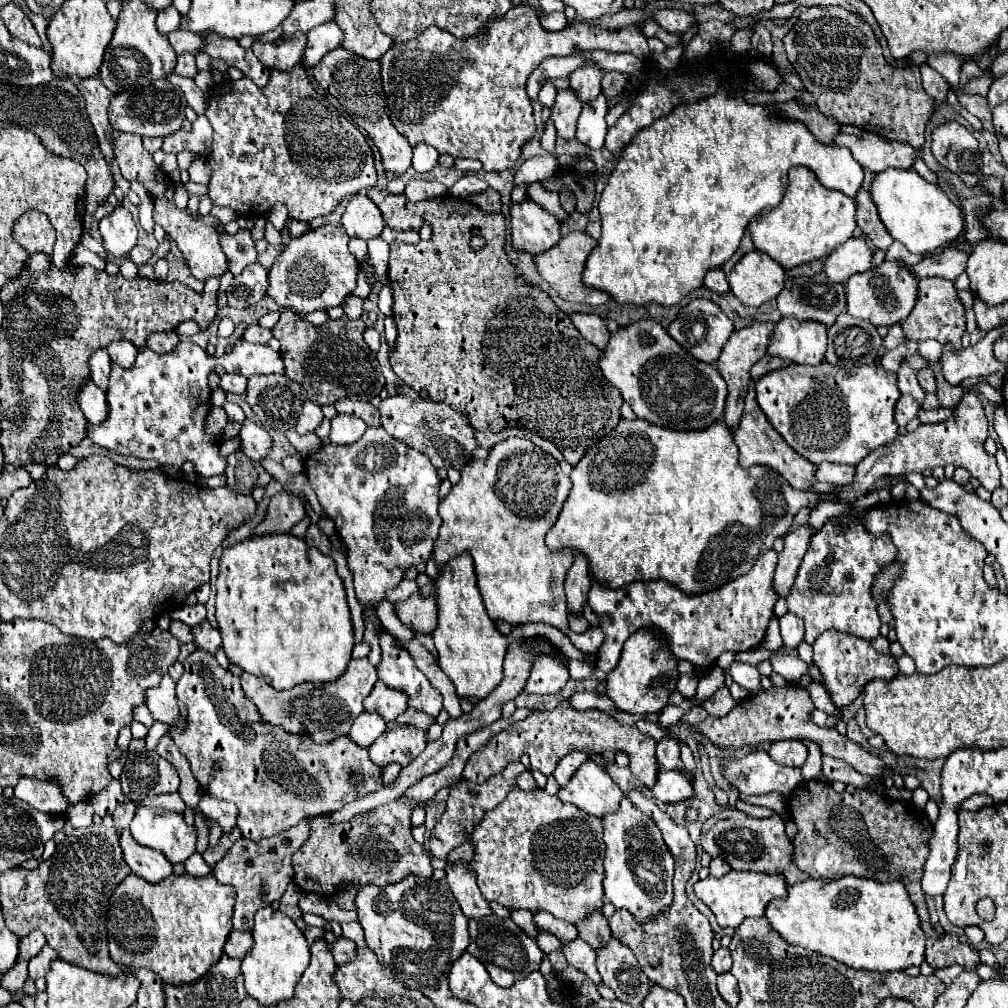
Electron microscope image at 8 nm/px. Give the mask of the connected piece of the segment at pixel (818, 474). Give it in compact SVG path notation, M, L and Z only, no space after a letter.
M819 463L815 471L815 479L821 483L833 485L849 485L853 481L855 467L853 465L839 465L839 463Z

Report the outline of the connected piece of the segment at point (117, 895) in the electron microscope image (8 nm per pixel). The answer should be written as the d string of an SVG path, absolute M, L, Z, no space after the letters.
M129 875L111 895L107 913L107 935L111 959L123 967L145 967L155 971L165 983L183 985L201 979L211 965L223 955L223 945L233 929L231 915L235 903L235 889L219 885L213 875L191 877L191 875L169 875L163 883L151 885L137 875Z

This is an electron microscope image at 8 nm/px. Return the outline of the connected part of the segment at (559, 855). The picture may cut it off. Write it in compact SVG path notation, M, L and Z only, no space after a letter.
M515 785L505 801L475 823L469 841L475 847L469 869L475 871L477 885L487 901L495 901L509 911L547 911L573 925L591 915L591 911L603 909L603 823L599 817L559 801L559 797L551 797L547 791L535 789L529 793Z

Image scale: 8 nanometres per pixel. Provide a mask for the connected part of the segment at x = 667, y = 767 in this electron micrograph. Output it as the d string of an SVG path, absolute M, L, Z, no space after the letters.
M661 739L657 743L657 759L659 759L659 773L665 773L665 771L681 771L683 775L687 775L687 779L693 783L695 777L687 773L683 761L681 761L681 745L677 739Z

